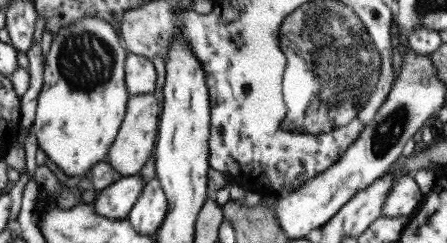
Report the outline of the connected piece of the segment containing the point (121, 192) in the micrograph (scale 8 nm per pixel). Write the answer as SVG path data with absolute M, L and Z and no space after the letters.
M139 174L122 177L97 193L91 206L94 206L94 212L98 216L110 219L126 219L140 193L142 193L144 185L146 182L142 180L142 176Z

